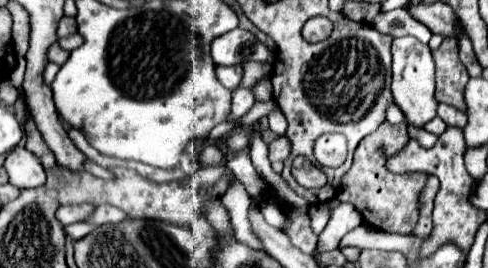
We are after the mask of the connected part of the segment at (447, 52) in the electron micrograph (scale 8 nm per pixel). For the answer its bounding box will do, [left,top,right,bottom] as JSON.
[431,37,469,109]

